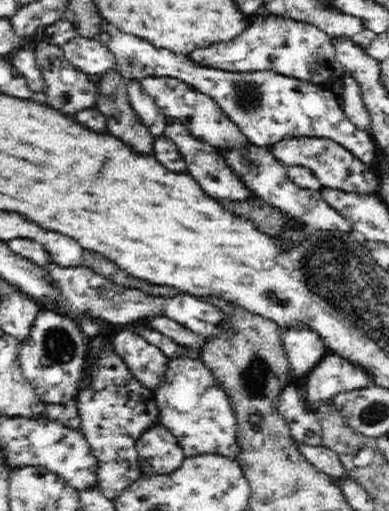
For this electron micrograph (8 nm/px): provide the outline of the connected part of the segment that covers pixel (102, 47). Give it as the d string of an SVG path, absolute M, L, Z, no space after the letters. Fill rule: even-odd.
M75 37L61 45L64 57L84 75L100 76L106 71L116 71L115 55L103 38Z

